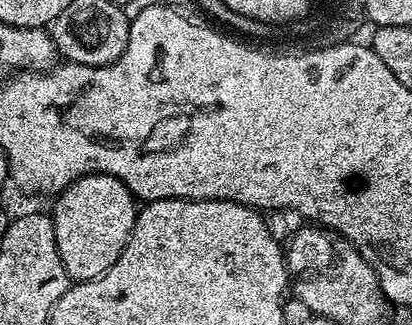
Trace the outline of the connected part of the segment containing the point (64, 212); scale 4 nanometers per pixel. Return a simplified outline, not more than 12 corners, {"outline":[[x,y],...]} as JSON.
{"outline":[[92,174],[54,197],[57,250],[78,282],[125,250],[136,197]]}

